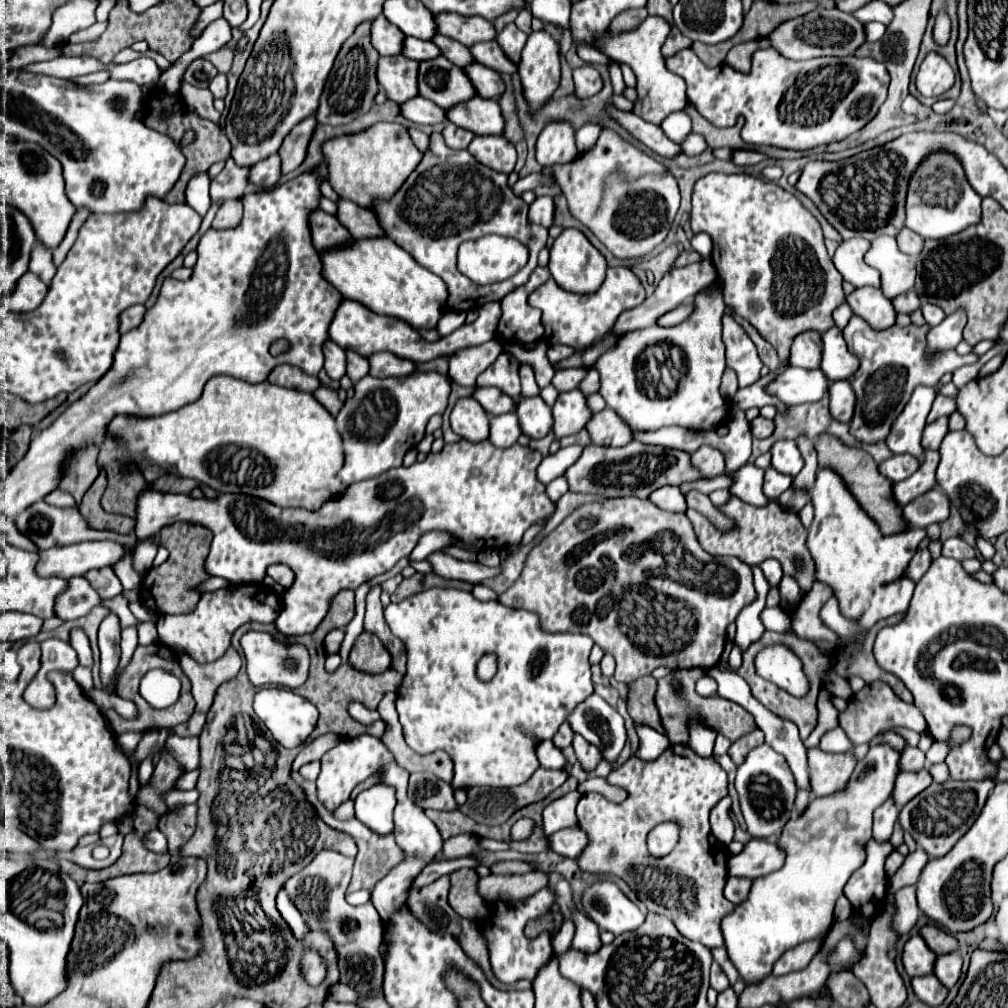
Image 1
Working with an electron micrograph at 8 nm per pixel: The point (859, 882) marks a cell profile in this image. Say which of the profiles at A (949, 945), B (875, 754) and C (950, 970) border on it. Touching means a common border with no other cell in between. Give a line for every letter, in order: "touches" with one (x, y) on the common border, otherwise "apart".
A: apart
B: touches (858, 868)
C: apart

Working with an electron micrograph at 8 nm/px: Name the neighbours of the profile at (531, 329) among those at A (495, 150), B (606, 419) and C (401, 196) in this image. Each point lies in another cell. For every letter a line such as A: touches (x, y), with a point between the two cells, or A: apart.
A: apart
B: apart
C: touches (520, 286)

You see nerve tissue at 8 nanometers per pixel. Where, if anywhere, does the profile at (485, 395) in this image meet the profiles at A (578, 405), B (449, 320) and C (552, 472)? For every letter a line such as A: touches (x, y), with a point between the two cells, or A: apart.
A: apart
B: apart
C: apart

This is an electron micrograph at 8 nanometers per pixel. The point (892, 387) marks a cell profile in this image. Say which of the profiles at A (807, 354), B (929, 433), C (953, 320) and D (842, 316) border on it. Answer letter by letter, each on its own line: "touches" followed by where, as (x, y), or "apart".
A: apart
B: apart
C: touches (935, 351)
D: touches (847, 323)

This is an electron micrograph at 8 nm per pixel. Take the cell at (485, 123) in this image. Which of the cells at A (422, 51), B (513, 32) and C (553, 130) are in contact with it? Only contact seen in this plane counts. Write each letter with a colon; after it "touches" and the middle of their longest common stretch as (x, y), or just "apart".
A: apart
B: apart
C: apart

